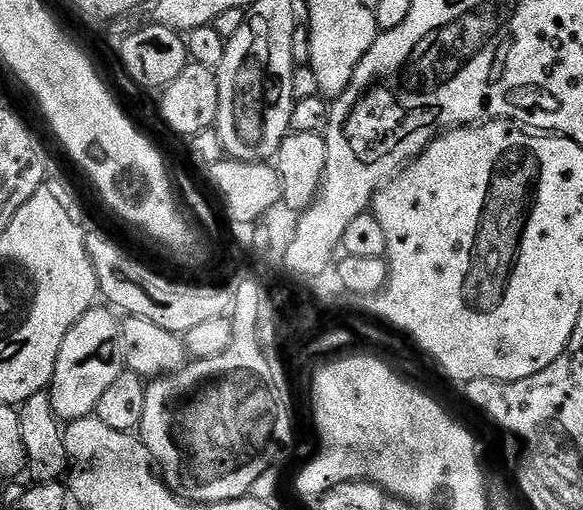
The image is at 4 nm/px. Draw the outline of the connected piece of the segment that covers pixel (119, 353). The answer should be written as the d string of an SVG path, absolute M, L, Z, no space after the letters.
M109 307L89 308L68 330L56 358L56 370L48 389L54 413L63 422L95 415L104 390L124 371L127 371L126 339L122 337L122 320Z

